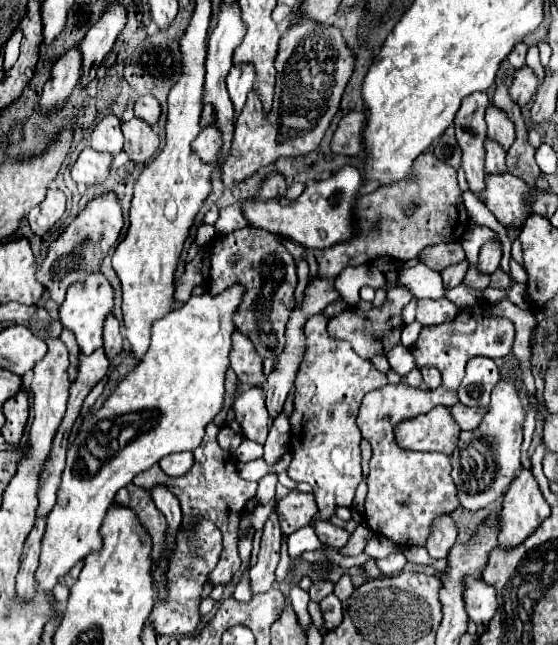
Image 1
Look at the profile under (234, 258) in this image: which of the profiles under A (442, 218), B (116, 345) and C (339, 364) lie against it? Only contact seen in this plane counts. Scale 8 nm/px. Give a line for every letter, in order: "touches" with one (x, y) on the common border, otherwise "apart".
A: touches (284, 333)
B: apart
C: apart

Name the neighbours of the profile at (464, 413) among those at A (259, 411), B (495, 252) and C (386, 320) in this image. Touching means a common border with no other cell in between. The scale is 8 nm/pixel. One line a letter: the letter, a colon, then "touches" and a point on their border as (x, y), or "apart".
A: apart
B: apart
C: apart

